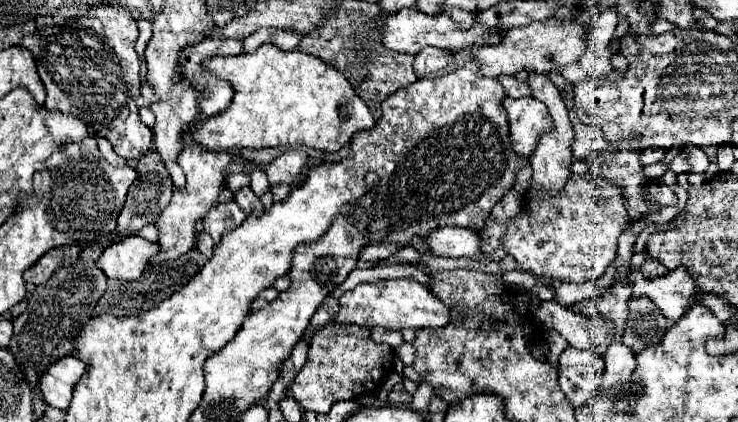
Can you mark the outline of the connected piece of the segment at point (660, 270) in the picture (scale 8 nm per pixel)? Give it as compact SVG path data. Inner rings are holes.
M645 261L643 263L643 267L641 267L641 271L643 271L643 275L645 277L649 277L649 279L655 279L655 277L661 277L661 275L667 275L667 267L665 265L661 265L659 261Z

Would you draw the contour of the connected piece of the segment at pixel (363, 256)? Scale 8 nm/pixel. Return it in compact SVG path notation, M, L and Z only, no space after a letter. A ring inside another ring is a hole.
M381 243L368 245L362 250L359 256L359 260L378 261L390 257L390 255L394 255L395 253L397 253L397 251L399 251L399 249L402 249L402 247L399 247L394 243L387 245L382 245Z

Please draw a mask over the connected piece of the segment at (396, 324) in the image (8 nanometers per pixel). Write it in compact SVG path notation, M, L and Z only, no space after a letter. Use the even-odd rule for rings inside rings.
M381 279L377 283L359 283L355 289L345 291L339 299L339 313L335 317L339 325L359 325L373 329L375 325L387 329L423 329L423 327L445 327L449 323L449 307L435 299L435 295L413 279Z

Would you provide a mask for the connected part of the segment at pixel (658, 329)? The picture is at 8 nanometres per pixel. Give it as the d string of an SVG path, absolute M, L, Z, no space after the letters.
M653 307L649 313L631 313L627 319L623 343L633 351L639 353L645 347L657 347L661 337L667 331L667 319Z

